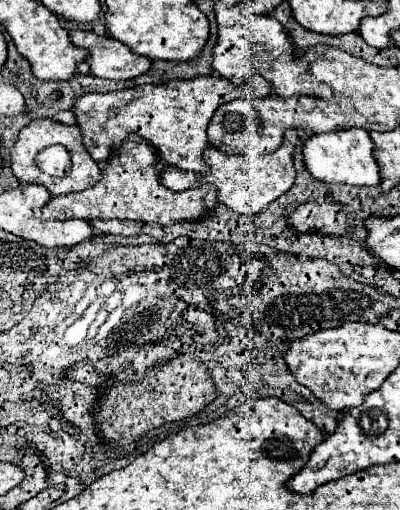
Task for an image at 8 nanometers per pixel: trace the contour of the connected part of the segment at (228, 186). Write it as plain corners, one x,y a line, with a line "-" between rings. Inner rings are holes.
286,130
286,136
282,140
282,146
278,146
272,154
226,154
217,148
208,148
204,152
204,160
210,166
208,172
186,172
172,166
166,166
160,174
162,186
182,192
190,190
202,184
212,184
218,190
218,202
226,204
230,210
238,214
260,214
270,202
274,202
278,196
282,196
286,190
294,184
294,164
292,164
292,152
296,148
298,134
296,130

